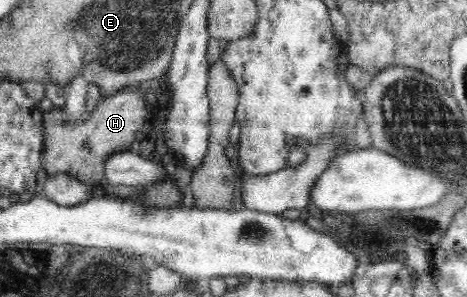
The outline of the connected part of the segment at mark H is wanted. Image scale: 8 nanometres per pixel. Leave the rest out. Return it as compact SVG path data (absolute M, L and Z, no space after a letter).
M135 86L120 90L99 100L92 113L83 120L68 120L63 108L52 106L43 113L44 158L47 175L58 173L77 178L87 185L99 184L105 180L105 160L114 153L125 152L145 119L145 98Z

